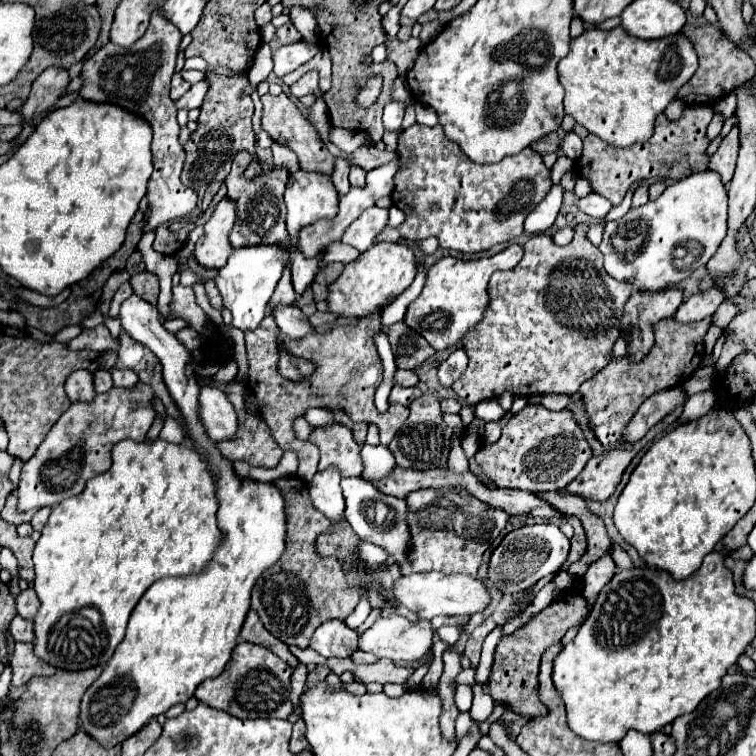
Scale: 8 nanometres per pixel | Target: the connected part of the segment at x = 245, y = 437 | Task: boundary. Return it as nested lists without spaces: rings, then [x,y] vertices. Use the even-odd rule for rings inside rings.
[[[237,381],[229,385],[221,385],[221,383],[213,383],[213,385],[221,387],[229,395],[237,415],[241,417],[241,435],[237,435],[237,439],[217,443],[219,451],[229,461],[247,461],[249,465],[255,467],[277,467],[283,451],[277,447],[275,439],[271,437],[267,423],[261,421],[261,415],[247,411],[243,399],[243,385]]]

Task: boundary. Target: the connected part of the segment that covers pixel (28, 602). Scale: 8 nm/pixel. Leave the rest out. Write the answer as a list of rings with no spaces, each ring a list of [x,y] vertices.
[[[33,587],[21,591],[15,603],[17,603],[17,613],[23,619],[35,619],[37,611],[39,611],[39,599],[37,599],[37,593]]]

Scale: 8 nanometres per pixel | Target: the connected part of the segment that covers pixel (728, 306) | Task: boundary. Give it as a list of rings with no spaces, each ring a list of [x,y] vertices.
[[[727,301],[721,303],[721,307],[713,315],[713,325],[719,325],[719,327],[725,329],[731,323],[731,319],[733,319],[735,313],[737,313],[737,309],[735,309],[733,303],[727,303]]]

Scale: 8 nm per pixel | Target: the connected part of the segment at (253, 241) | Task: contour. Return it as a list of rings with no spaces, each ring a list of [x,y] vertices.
[[[239,151],[234,157],[231,173],[227,175],[225,181],[211,181],[204,194],[202,201],[202,212],[209,207],[213,197],[218,192],[220,186],[225,183],[229,189],[229,197],[237,199],[237,227],[233,227],[229,239],[233,247],[253,247],[253,245],[279,245],[281,249],[287,247],[289,235],[285,229],[285,201],[283,201],[283,191],[289,179],[289,173],[285,169],[269,169],[263,167],[263,177],[257,177],[253,181],[245,181],[241,175],[245,167],[249,165],[251,155],[247,151]]]

